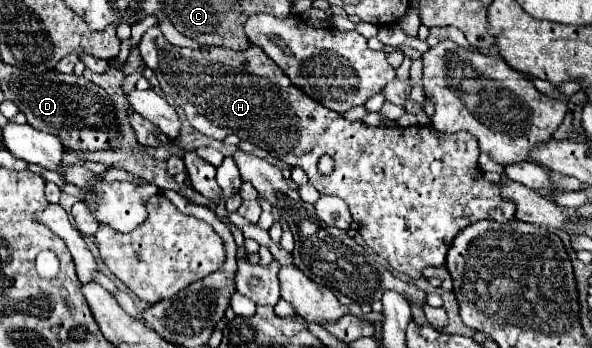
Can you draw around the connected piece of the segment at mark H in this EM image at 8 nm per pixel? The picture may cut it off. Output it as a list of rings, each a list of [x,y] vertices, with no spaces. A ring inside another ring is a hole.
[[[150,27],[142,41],[140,41],[140,55],[142,55],[142,61],[148,69],[152,69],[160,81],[160,89],[164,91],[166,97],[172,97],[176,101],[176,105],[180,105],[184,111],[186,111],[186,117],[190,121],[190,125],[194,129],[198,129],[200,133],[204,133],[206,137],[210,139],[224,139],[228,135],[238,135],[240,139],[246,139],[250,143],[254,143],[256,147],[262,147],[264,151],[268,151],[272,157],[284,161],[286,165],[292,165],[292,167],[302,167],[308,175],[308,183],[320,193],[320,195],[334,195],[334,197],[340,197],[342,201],[348,203],[350,207],[350,213],[354,217],[354,221],[360,221],[364,223],[360,227],[360,235],[364,237],[366,245],[370,245],[378,255],[382,255],[384,259],[388,259],[388,263],[392,265],[392,269],[396,269],[398,273],[404,273],[412,279],[418,279],[422,275],[422,269],[428,267],[428,265],[434,265],[434,267],[440,267],[444,265],[446,261],[446,251],[448,251],[448,243],[452,243],[452,239],[468,225],[476,223],[476,221],[482,221],[482,219],[490,219],[490,221],[498,221],[498,223],[506,223],[514,217],[514,205],[510,201],[504,201],[500,197],[500,187],[486,181],[486,179],[476,179],[474,173],[478,171],[478,155],[480,155],[480,149],[478,149],[478,141],[470,135],[470,133],[450,133],[450,135],[442,135],[440,139],[436,137],[434,129],[430,127],[420,127],[420,125],[414,125],[414,127],[408,127],[408,129],[402,129],[402,127],[370,127],[370,125],[364,125],[360,121],[348,121],[344,117],[340,117],[338,113],[326,109],[324,105],[320,105],[318,101],[314,101],[312,97],[308,97],[306,93],[302,93],[302,89],[298,89],[296,85],[292,85],[290,79],[286,79],[286,75],[282,75],[282,69],[278,65],[274,65],[274,61],[270,61],[270,57],[256,45],[248,45],[246,51],[232,51],[232,49],[226,49],[226,47],[200,47],[200,49],[178,49],[170,43],[166,43],[166,37],[158,31],[158,27]],[[328,153],[332,159],[334,159],[334,171],[330,175],[322,175],[318,171],[318,159]]]

